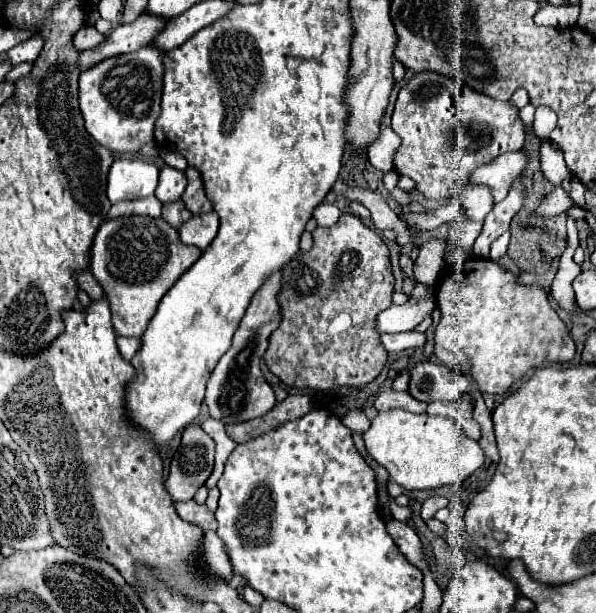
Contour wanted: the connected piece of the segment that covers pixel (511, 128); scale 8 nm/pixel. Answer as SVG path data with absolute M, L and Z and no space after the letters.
M431 71L417 73L411 81L407 81L407 85L403 85L395 103L391 127L401 137L401 147L395 153L395 171L399 175L411 177L417 185L417 191L433 201L453 197L453 193L457 193L457 185L461 185L461 177L469 177L477 165L493 161L493 157L499 153L519 151L525 143L525 131L515 107L509 103L493 101L491 97L485 97L467 87L461 91L457 81Z

